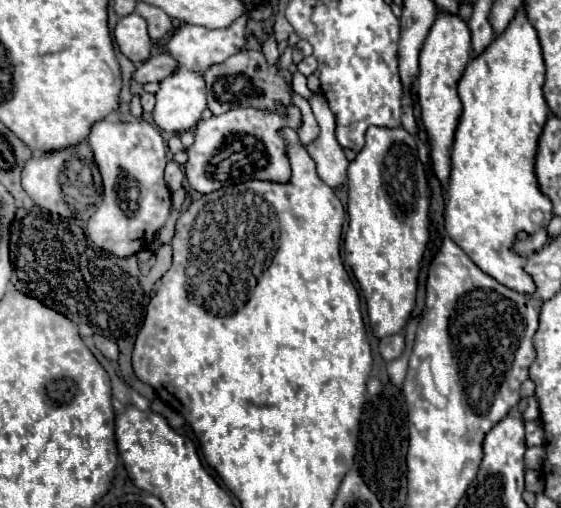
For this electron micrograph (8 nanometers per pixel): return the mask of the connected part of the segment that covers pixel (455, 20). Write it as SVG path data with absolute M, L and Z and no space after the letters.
M439 12L435 24L431 26L425 44L419 54L419 76L417 76L417 96L421 104L421 120L429 136L433 170L441 184L449 178L449 148L453 144L453 134L461 114L461 100L457 96L457 80L461 78L467 62L471 58L471 30L469 24L449 12Z

